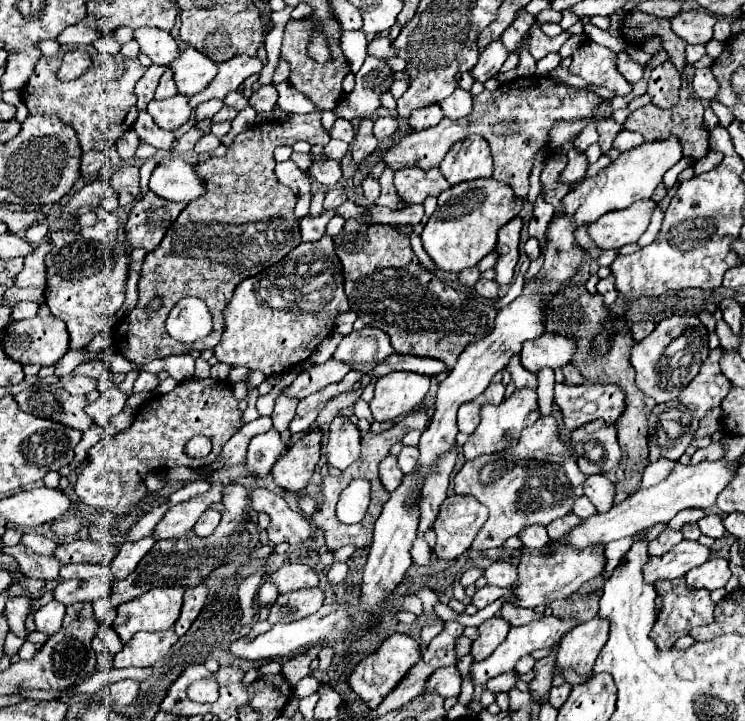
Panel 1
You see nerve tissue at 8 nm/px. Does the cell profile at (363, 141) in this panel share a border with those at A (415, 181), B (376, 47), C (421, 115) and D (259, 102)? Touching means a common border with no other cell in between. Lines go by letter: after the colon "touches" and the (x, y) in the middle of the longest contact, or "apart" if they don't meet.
A: apart
B: apart
C: apart
D: apart

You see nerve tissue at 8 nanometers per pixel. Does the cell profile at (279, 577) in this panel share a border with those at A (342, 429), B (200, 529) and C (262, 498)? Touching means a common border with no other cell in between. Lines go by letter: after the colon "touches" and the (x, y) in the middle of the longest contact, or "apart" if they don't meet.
A: apart
B: apart
C: apart

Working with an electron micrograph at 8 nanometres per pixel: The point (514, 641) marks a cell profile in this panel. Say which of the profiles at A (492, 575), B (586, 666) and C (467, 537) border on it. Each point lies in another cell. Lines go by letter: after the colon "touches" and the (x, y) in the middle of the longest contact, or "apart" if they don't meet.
A: apart
B: touches (566, 634)
C: apart

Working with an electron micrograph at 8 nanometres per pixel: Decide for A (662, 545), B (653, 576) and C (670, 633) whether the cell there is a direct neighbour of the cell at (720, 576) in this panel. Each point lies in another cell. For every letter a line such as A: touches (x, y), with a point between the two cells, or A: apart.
A: apart
B: touches (696, 566)
C: touches (695, 589)

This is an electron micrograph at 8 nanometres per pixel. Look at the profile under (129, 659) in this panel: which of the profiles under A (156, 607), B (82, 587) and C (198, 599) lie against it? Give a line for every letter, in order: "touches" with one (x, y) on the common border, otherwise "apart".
A: touches (148, 631)
B: apart
C: touches (175, 631)

